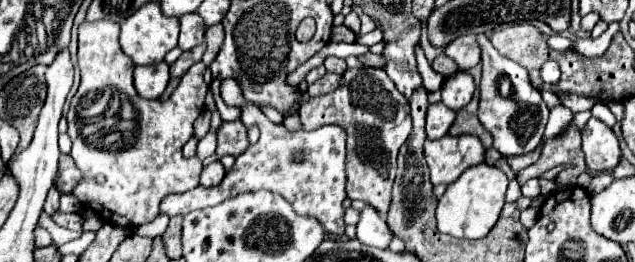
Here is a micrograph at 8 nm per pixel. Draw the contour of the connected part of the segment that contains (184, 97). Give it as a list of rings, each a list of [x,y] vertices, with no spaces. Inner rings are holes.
[[[110,20],[82,22],[78,28],[78,66],[82,82],[70,102],[66,120],[68,120],[68,136],[72,140],[70,156],[74,158],[76,166],[82,170],[86,178],[72,190],[72,194],[78,198],[82,206],[100,214],[104,222],[122,224],[124,228],[136,228],[152,222],[158,216],[160,202],[164,196],[188,192],[198,186],[204,164],[198,158],[184,158],[182,146],[194,134],[194,120],[204,110],[208,84],[202,80],[202,72],[206,70],[206,66],[198,62],[182,76],[178,88],[172,92],[168,100],[150,102],[140,98],[132,84],[134,62],[126,54],[122,54],[118,44],[118,32],[120,26]],[[90,176],[102,176],[102,180],[96,182]]]

